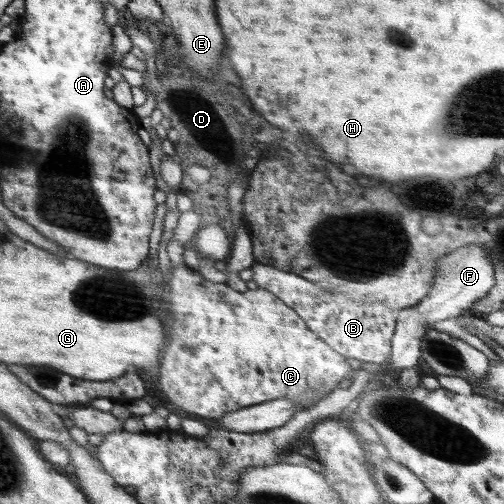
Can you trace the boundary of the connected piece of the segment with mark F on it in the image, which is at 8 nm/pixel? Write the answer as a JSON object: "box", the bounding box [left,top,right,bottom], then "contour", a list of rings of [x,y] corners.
{"box":[382,244,494,375],"contour":[[[468,244],[468,246],[462,246],[442,256],[437,261],[437,276],[434,279],[432,290],[429,291],[429,296],[413,307],[396,312],[397,322],[391,338],[390,362],[387,363],[388,368],[382,375],[391,370],[402,372],[402,369],[416,365],[420,360],[420,344],[429,330],[428,326],[438,320],[455,318],[470,311],[474,301],[484,299],[494,283],[494,268],[482,246]]]}

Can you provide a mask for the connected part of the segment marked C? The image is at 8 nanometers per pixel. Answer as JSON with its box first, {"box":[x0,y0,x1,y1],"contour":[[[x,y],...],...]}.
{"box":[158,265,352,419],"contour":[[[184,265],[173,266],[171,274],[165,280],[168,292],[168,300],[172,304],[172,324],[167,324],[168,335],[166,336],[165,348],[162,352],[161,366],[158,368],[159,372],[159,388],[164,392],[168,399],[178,407],[178,409],[191,413],[197,417],[206,419],[218,419],[222,416],[229,415],[230,412],[236,412],[246,407],[253,407],[261,402],[268,402],[277,399],[287,399],[297,405],[300,409],[312,407],[318,401],[325,399],[330,395],[338,384],[350,376],[352,367],[348,363],[345,356],[337,350],[332,349],[326,341],[317,335],[309,328],[309,325],[302,320],[299,313],[290,308],[281,298],[275,293],[270,292],[269,289],[258,287],[256,290],[246,289],[244,292],[238,292],[231,285],[226,283],[215,283],[209,278],[202,275],[196,269],[192,269]]]}

